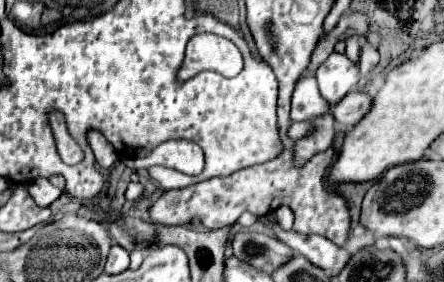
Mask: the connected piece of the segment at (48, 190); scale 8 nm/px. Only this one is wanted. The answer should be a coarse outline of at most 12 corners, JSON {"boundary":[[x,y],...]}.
{"boundary":[[49,180],[25,186],[39,206],[49,206],[61,196]]}

